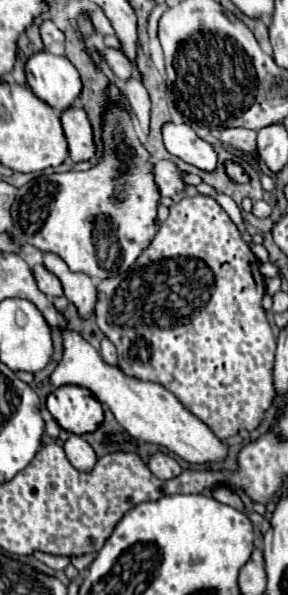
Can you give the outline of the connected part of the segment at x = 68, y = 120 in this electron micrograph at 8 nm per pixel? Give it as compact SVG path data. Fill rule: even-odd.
M68 107L68 111L60 117L64 137L68 141L68 153L72 161L88 161L94 157L94 141L92 141L92 127L82 107Z

